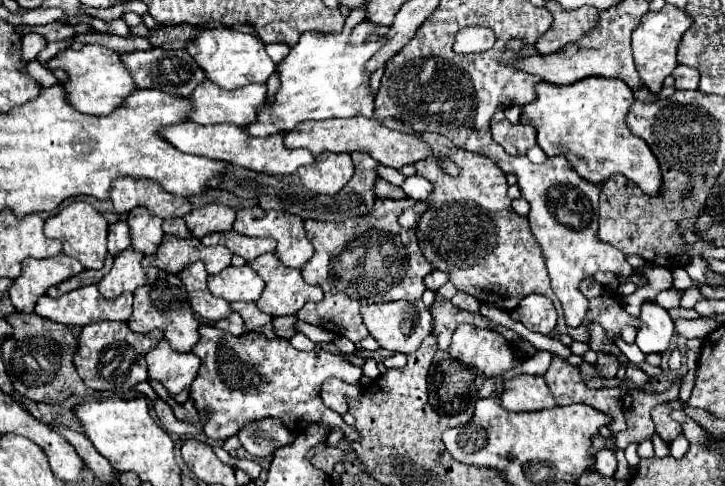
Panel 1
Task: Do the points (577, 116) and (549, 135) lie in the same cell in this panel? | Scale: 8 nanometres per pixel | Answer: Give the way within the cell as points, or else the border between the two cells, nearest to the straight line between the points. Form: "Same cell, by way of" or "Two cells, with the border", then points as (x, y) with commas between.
Same cell, by way of (564, 125)

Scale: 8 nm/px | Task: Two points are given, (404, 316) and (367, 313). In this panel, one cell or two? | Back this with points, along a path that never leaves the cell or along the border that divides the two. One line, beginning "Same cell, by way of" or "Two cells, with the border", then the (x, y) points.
Same cell, by way of (399, 315)

